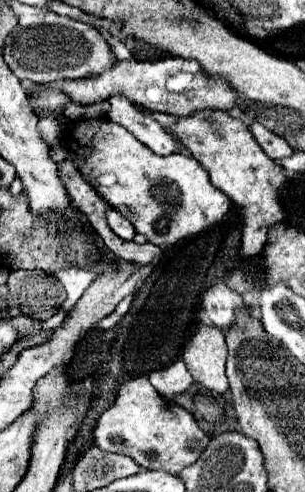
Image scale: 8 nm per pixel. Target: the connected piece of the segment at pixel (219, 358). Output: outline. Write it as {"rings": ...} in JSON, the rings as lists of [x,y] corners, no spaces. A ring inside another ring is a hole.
{"rings":[[[197,323],[193,335],[183,347],[183,361],[193,379],[215,393],[225,393],[229,387],[225,359],[227,345],[223,331],[215,325]]]}

